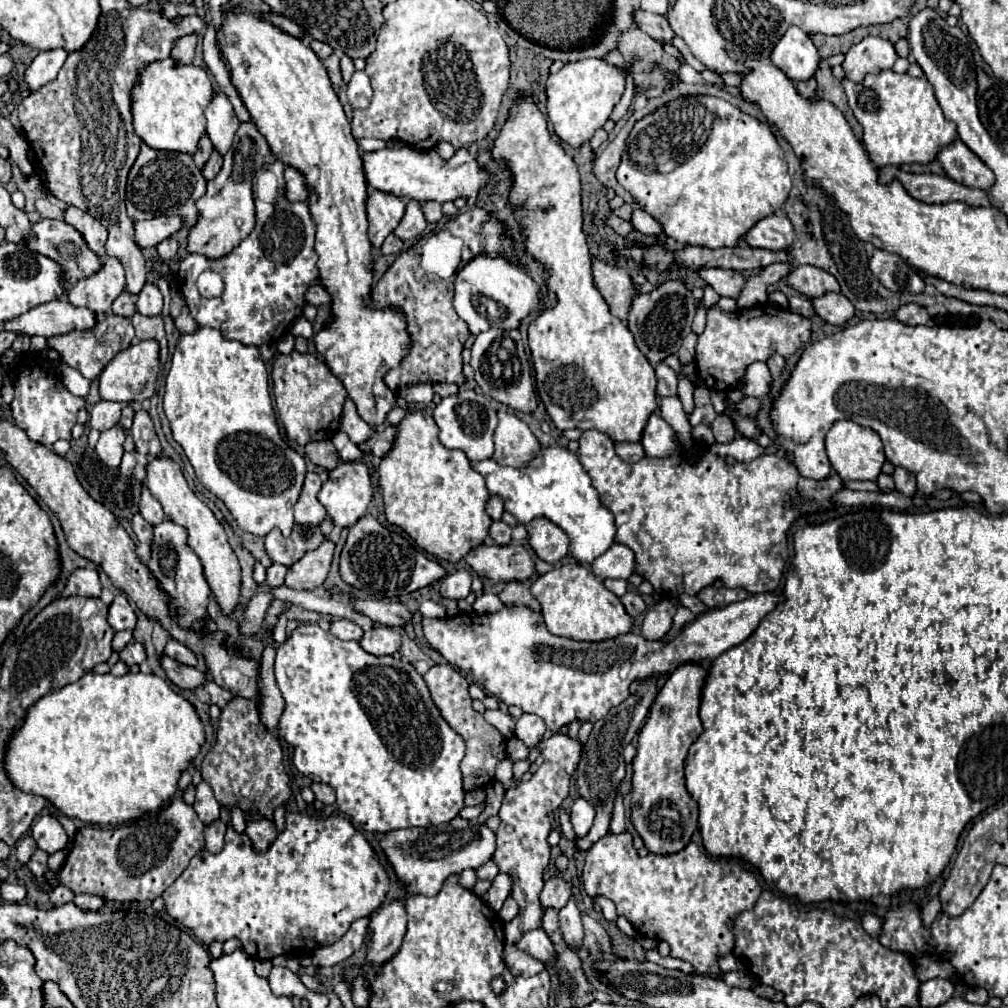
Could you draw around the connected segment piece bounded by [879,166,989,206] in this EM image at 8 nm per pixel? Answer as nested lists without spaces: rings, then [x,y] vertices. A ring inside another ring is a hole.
[[[885,166],[883,170],[879,170],[879,180],[883,184],[899,180],[903,184],[903,188],[915,200],[927,202],[927,204],[943,204],[943,202],[959,200],[959,202],[967,202],[971,206],[989,206],[987,192],[967,188],[967,186],[963,186],[947,176],[939,176],[939,174],[909,174],[897,166]]]

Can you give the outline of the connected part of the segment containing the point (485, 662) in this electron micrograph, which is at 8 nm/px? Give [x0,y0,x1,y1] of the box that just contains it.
[423,592,783,732]

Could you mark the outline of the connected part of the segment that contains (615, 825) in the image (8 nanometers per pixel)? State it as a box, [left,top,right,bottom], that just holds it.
[609,796,625,832]

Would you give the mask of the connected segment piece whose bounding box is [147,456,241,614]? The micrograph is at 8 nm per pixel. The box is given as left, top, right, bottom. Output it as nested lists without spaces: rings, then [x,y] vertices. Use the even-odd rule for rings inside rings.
[[[155,456],[153,460],[149,460],[149,464],[147,464],[147,488],[159,500],[159,504],[163,506],[163,512],[167,514],[169,520],[173,520],[173,522],[177,522],[177,524],[181,524],[189,530],[189,546],[201,558],[201,564],[205,568],[205,578],[209,582],[211,592],[215,594],[215,598],[217,598],[217,602],[219,602],[219,606],[225,614],[233,612],[233,608],[239,602],[241,568],[239,568],[235,552],[231,550],[231,546],[227,542],[227,534],[225,534],[221,522],[215,518],[211,508],[207,504],[203,504],[193,494],[193,490],[189,488],[179,464],[171,458]]]

